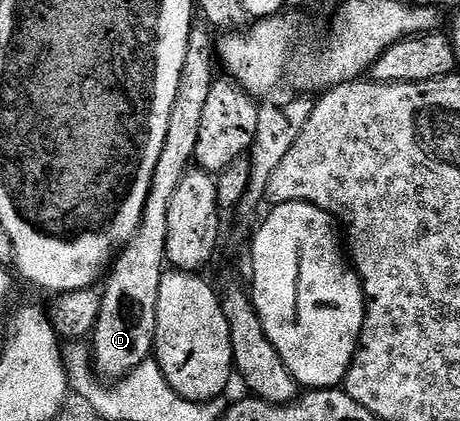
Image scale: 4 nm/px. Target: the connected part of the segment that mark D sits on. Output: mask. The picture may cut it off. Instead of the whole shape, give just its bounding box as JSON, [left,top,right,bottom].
[91,25,215,380]

